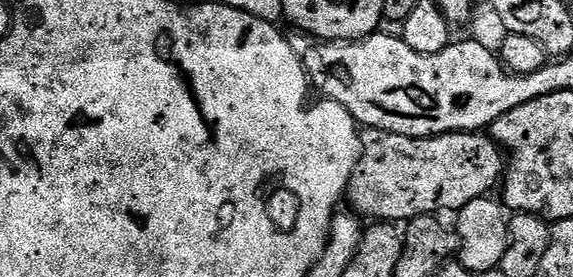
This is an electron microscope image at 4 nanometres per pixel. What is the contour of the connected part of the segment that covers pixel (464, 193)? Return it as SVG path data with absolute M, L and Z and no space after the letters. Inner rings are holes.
M366 129L361 132L362 156L346 186L345 198L359 216L374 215L378 221L409 221L421 215L437 216L438 211L457 213L470 201L489 196L504 175L504 153L489 134L477 131L453 131L427 139L413 139L387 131Z

